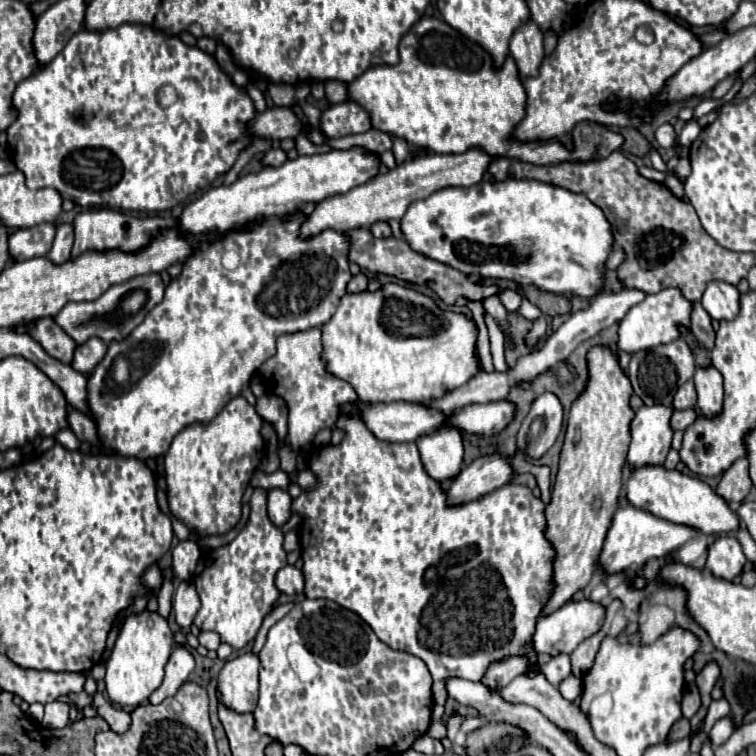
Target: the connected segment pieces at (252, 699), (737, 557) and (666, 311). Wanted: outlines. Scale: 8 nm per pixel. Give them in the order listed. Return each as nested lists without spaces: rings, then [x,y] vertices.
[[[243,653],[225,663],[219,673],[221,701],[237,713],[249,713],[255,709],[259,691],[259,655]]]
[[[723,535],[723,537],[717,537],[707,547],[705,569],[719,579],[727,579],[727,581],[735,579],[743,571],[745,563],[747,563],[747,557],[737,537]]]
[[[675,289],[647,295],[647,299],[643,303],[637,303],[635,307],[631,307],[627,311],[627,315],[619,321],[617,349],[633,355],[633,353],[643,351],[647,347],[675,341],[677,337],[681,337],[677,331],[677,325],[689,327],[689,313],[691,313],[691,301],[683,299],[683,295],[679,295],[679,291],[675,291]]]

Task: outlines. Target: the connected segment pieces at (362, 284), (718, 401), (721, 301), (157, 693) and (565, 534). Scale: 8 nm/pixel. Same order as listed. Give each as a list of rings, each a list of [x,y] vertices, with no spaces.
[[[363,273],[353,277],[351,283],[347,285],[347,293],[365,293],[365,291],[367,291],[367,277]]]
[[[697,369],[695,371],[695,387],[699,393],[699,413],[703,417],[713,419],[723,411],[723,383],[717,369]]]
[[[711,281],[703,293],[701,303],[713,319],[733,319],[739,313],[739,291],[735,285]]]
[[[175,647],[167,665],[165,665],[165,679],[159,689],[155,689],[149,697],[149,703],[157,705],[163,699],[175,695],[175,691],[187,681],[189,673],[195,667],[195,659],[187,647]]]
[[[593,347],[587,355],[589,363],[589,383],[585,393],[573,403],[571,413],[569,413],[569,423],[567,423],[567,435],[565,435],[565,445],[561,451],[561,463],[559,463],[559,473],[555,479],[555,487],[551,491],[551,501],[545,507],[545,537],[555,549],[553,557],[553,589],[551,597],[543,605],[543,611],[539,617],[547,617],[553,611],[561,609],[565,603],[573,599],[573,595],[581,589],[585,589],[595,573],[605,535],[613,523],[613,515],[619,509],[617,499],[621,491],[621,479],[623,479],[623,467],[625,467],[625,455],[627,455],[627,445],[629,445],[629,423],[633,419],[633,411],[629,407],[629,397],[633,393],[629,379],[623,375],[615,355],[605,349],[605,347]]]

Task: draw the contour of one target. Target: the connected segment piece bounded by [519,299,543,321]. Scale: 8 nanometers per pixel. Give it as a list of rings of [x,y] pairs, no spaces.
[[[523,299],[523,303],[521,303],[521,309],[519,309],[519,313],[525,317],[525,319],[529,319],[529,321],[537,321],[539,317],[543,317],[543,313],[539,311],[539,307],[535,307],[535,305],[531,305],[527,299]]]

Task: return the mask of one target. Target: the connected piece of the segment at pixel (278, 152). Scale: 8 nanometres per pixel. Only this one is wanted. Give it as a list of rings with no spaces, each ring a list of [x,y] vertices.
[[[275,147],[275,149],[267,151],[267,155],[263,157],[263,165],[271,165],[271,167],[279,167],[285,161],[287,161],[287,153],[281,147]]]

